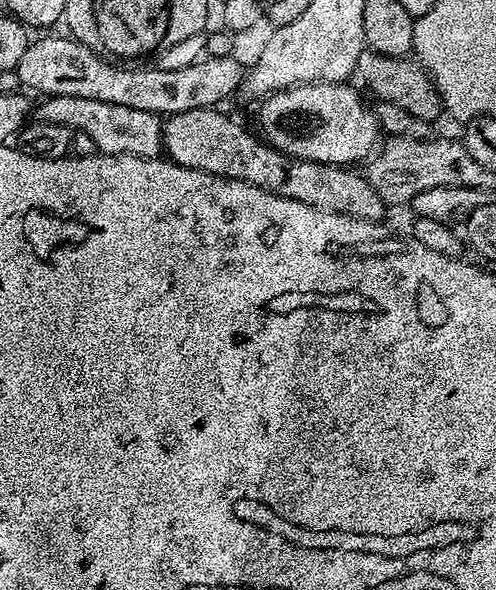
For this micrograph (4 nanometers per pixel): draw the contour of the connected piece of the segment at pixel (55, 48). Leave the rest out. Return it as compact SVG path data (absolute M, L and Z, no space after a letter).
M45 34L42 40L34 39L27 46L27 54L23 54L23 58L19 58L19 66L16 68L17 83L22 89L28 90L30 93L41 92L42 97L46 96L58 96L59 94L72 94L74 98L96 98L99 102L115 102L115 106L131 106L131 110L147 110L148 112L156 112L158 114L164 114L166 117L170 117L176 114L176 112L182 112L183 110L195 110L196 108L211 108L220 105L220 100L225 100L232 94L236 88L240 89L243 84L243 67L237 61L236 55L224 56L218 60L212 58L202 58L197 60L191 66L183 66L183 70L159 70L156 66L149 66L149 68L133 68L137 66L122 66L117 62L110 62L104 55L92 52L87 46L83 46L80 42L70 38L68 35L62 34L62 36L49 36L53 34Z

